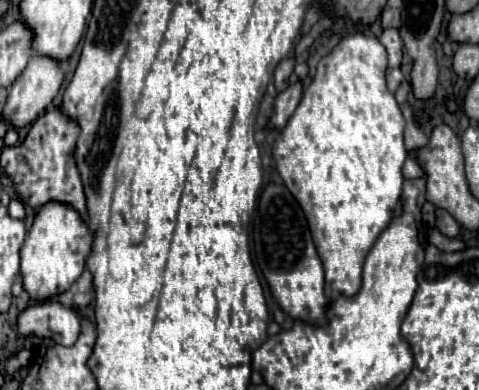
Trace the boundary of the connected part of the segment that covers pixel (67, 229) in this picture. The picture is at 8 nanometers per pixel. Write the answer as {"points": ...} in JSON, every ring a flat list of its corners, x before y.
{"points":[[45,205,45,209,39,209,21,249,21,277,23,289,29,297,43,303,55,299,59,293,65,293,85,269,91,241,93,235,87,225,81,217,77,217,77,213,73,213,73,209,69,209,69,205]]}

